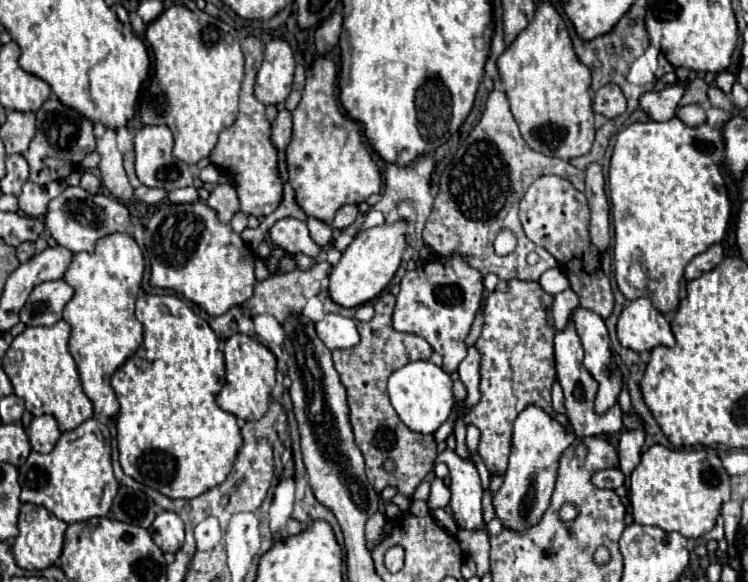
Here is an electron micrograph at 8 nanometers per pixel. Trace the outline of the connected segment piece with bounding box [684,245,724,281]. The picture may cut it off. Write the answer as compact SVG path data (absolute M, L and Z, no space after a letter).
M712 245L708 251L696 255L696 257L686 265L686 273L684 273L686 281L692 281L694 277L700 277L702 273L706 273L706 271L714 269L716 265L720 265L722 257L724 257L724 255L722 255L722 247L720 247L720 245Z

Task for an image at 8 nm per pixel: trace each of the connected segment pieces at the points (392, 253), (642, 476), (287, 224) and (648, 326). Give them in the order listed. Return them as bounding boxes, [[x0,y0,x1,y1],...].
[[328,219,408,307],[630,445,730,539],[270,217,322,257],[618,297,674,353]]

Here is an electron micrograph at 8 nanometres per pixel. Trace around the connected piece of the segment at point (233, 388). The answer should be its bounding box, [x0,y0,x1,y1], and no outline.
[218,333,276,421]

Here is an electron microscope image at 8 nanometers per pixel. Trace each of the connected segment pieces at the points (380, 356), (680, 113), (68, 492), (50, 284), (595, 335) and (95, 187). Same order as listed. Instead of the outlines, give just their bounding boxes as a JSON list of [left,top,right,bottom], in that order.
[[332,293,438,499],[676,105,706,127],[18,419,118,523],[20,279,74,325],[570,307,622,413],[80,173,102,193]]

